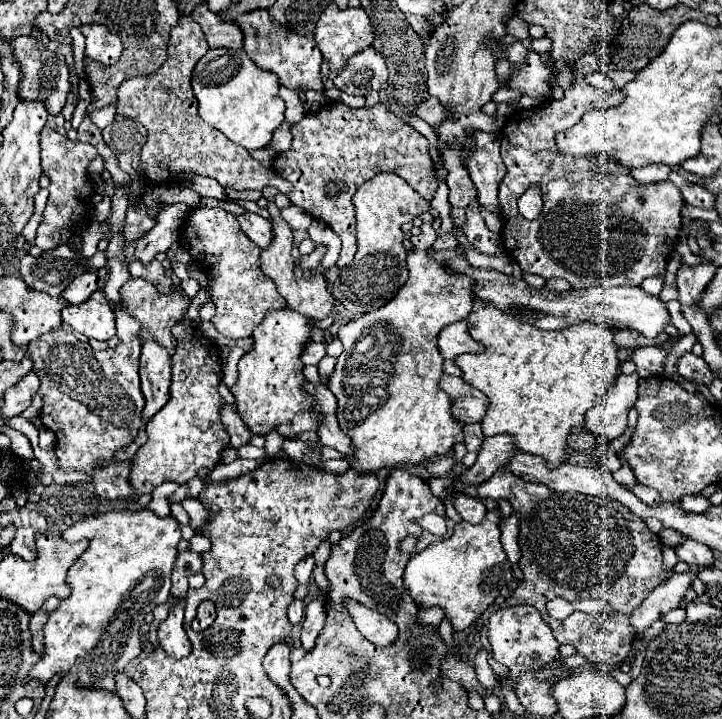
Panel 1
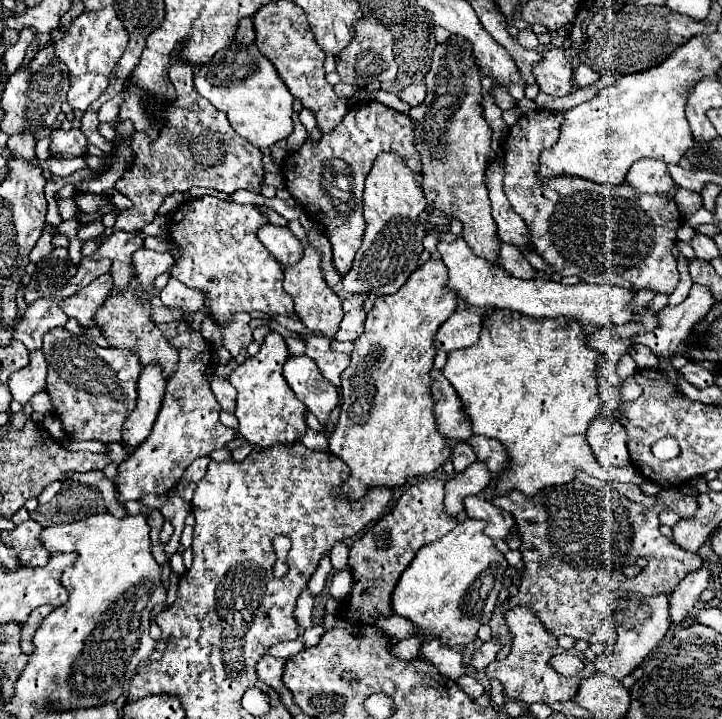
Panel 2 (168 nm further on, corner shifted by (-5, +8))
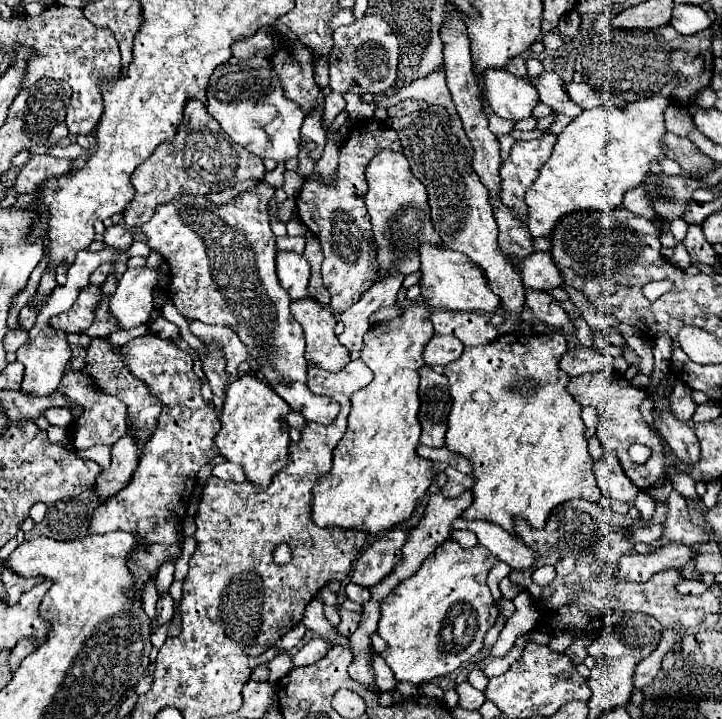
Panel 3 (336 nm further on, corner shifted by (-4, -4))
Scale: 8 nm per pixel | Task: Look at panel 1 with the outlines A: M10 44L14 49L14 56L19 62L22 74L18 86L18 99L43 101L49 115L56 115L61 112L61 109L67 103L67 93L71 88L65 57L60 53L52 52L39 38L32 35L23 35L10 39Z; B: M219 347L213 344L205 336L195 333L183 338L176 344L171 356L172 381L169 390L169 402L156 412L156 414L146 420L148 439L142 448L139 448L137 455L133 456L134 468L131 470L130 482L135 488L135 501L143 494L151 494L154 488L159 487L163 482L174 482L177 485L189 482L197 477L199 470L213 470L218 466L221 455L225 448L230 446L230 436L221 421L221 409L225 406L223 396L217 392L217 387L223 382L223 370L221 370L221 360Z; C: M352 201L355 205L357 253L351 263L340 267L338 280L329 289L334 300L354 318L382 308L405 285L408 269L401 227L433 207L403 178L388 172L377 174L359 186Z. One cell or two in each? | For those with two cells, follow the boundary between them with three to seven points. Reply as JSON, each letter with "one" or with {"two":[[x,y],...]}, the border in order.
{"A":"one","B":"one","C":"one"}

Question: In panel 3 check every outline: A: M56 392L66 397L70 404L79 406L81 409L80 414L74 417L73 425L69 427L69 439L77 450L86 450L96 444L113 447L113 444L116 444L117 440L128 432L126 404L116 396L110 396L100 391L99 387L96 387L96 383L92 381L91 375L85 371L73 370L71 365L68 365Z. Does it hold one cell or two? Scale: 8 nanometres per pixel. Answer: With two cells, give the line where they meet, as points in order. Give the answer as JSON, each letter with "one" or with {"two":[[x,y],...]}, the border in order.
{"A":"one"}

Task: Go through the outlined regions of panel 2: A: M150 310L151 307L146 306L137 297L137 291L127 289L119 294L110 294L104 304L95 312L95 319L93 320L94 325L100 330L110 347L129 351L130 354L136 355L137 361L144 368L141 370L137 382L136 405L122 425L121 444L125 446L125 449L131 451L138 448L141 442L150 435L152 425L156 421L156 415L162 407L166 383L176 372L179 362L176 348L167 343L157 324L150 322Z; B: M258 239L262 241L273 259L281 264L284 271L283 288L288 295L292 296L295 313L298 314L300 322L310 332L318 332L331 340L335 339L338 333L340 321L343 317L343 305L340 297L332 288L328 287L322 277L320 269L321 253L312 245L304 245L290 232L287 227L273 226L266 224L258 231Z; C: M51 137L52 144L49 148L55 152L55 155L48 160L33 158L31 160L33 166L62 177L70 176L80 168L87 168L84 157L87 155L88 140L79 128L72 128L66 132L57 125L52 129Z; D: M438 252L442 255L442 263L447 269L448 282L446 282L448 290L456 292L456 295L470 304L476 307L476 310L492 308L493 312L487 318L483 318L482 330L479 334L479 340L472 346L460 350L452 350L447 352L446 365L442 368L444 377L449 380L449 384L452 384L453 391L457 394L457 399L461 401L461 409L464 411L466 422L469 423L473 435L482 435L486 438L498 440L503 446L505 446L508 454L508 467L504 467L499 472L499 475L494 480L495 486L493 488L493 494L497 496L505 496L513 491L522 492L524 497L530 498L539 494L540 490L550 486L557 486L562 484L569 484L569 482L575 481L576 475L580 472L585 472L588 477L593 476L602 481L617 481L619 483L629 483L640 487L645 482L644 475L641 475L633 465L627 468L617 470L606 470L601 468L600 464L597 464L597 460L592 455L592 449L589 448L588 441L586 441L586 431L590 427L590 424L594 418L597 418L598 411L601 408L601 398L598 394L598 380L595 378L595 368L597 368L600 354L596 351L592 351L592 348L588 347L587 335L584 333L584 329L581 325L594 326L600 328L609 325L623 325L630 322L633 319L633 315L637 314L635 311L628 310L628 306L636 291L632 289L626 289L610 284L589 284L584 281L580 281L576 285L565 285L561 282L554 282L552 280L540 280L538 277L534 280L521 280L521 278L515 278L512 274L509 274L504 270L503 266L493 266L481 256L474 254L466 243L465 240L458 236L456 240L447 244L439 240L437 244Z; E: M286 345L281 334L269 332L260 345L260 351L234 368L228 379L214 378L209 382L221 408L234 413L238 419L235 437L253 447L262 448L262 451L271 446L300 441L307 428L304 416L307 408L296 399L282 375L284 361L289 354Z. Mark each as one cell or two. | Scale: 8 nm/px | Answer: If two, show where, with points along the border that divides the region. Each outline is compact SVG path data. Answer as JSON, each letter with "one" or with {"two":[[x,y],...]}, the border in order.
{"A":{"two":[[144,368],[149,365],[156,365],[166,381]]},"B":{"two":[[305,245],[302,258],[293,266],[283,268]]},"C":{"two":[[53,157],[64,159],[77,156],[83,157]]},"D":{"two":[[493,309],[512,309],[532,317],[564,315],[572,317],[580,325]]},"E":{"two":[[228,379],[236,393],[233,407],[234,412]]}}

